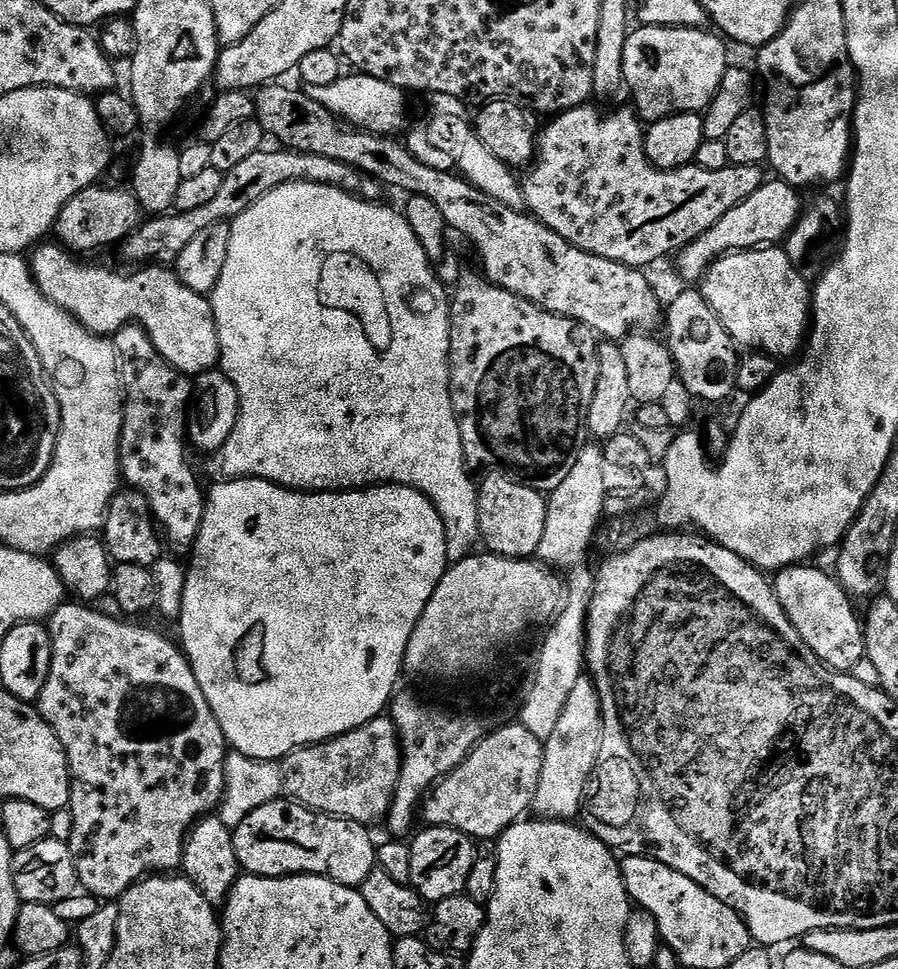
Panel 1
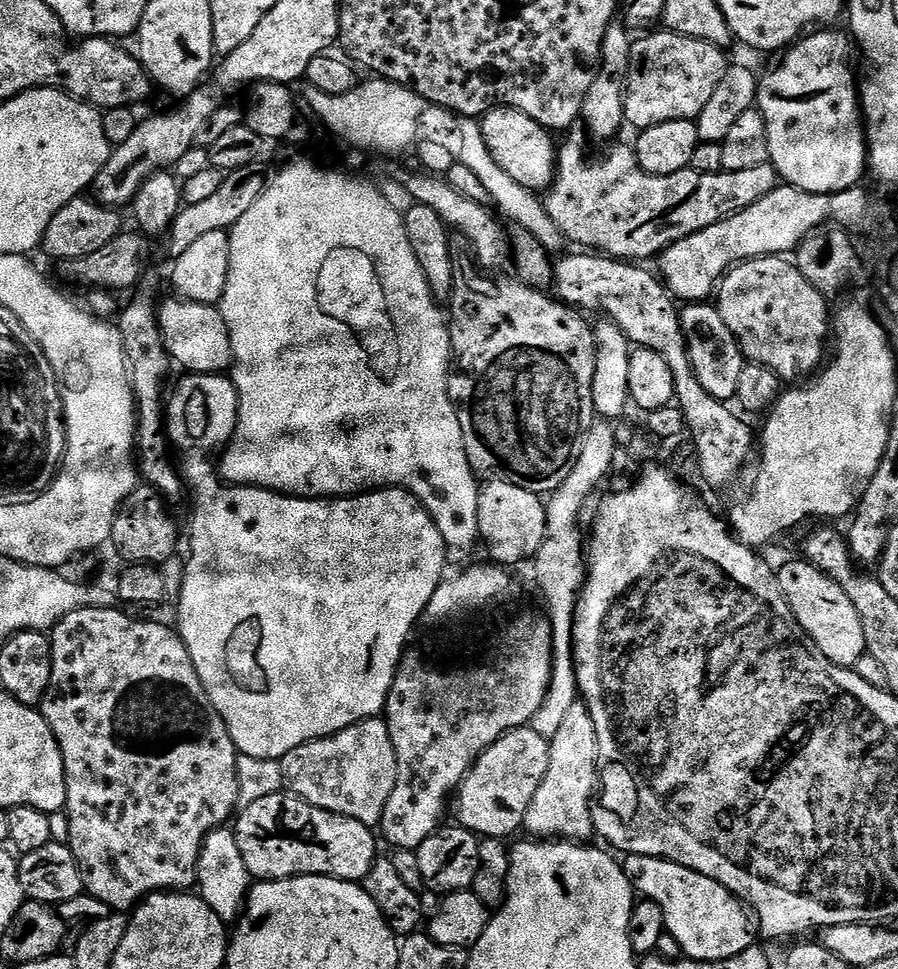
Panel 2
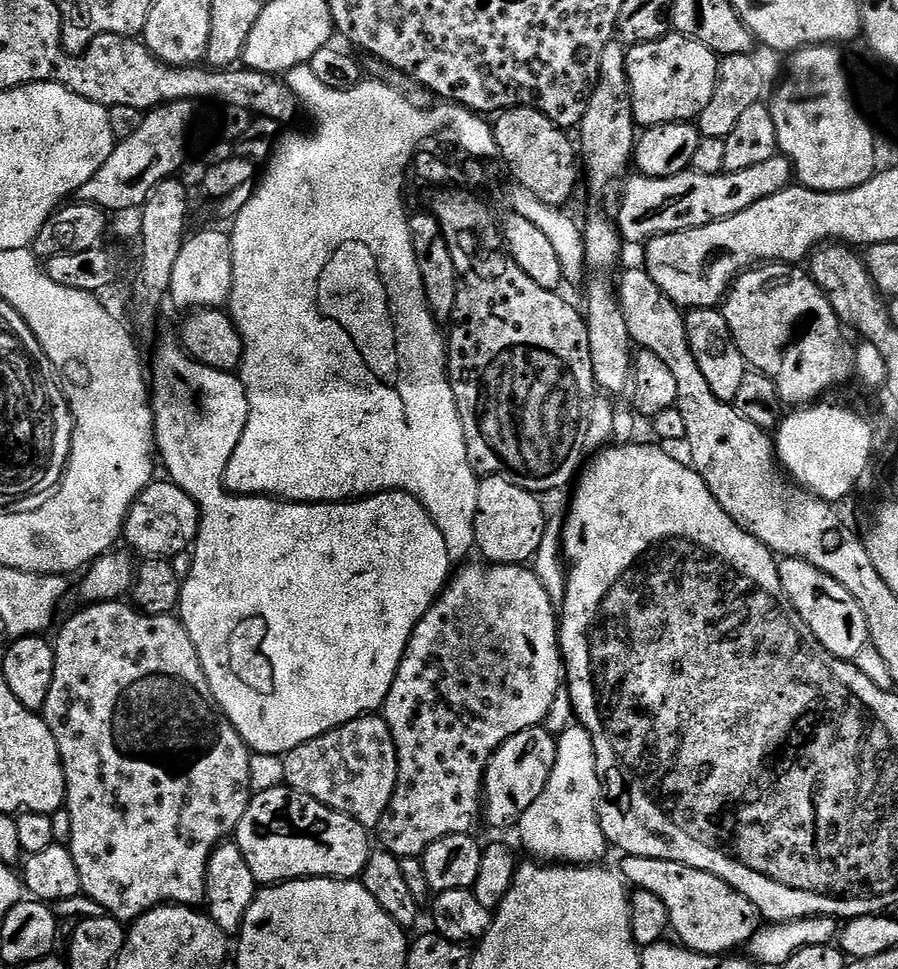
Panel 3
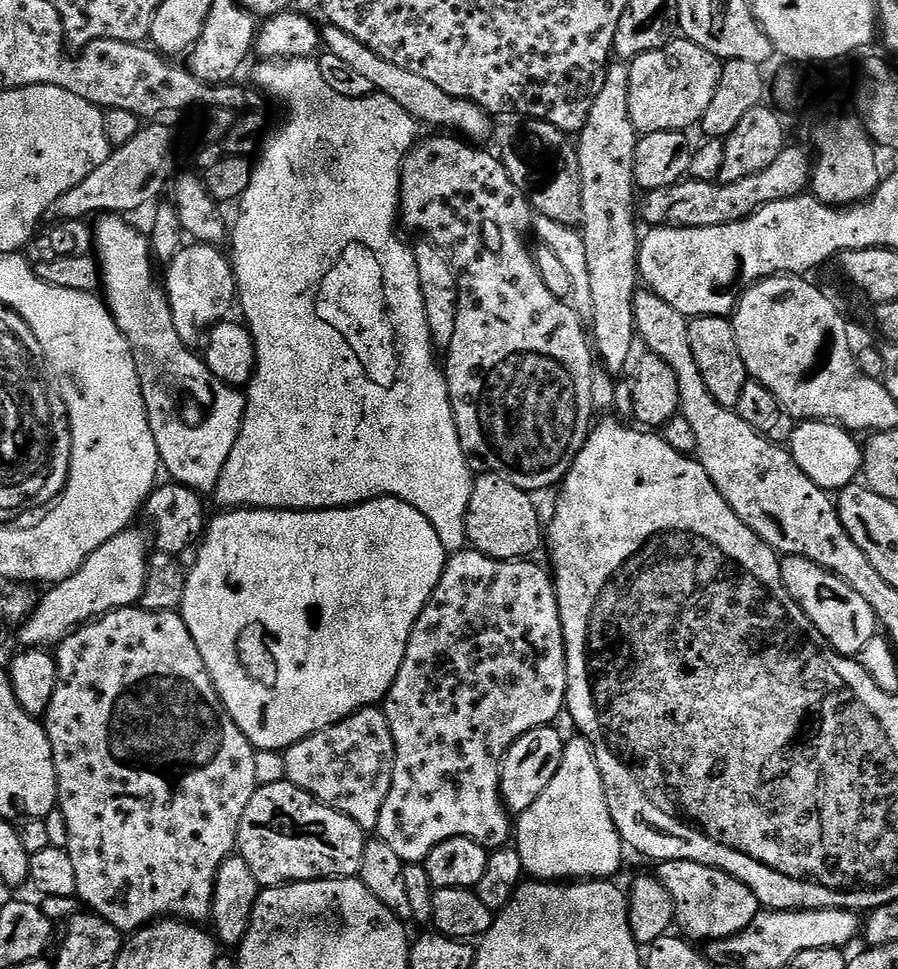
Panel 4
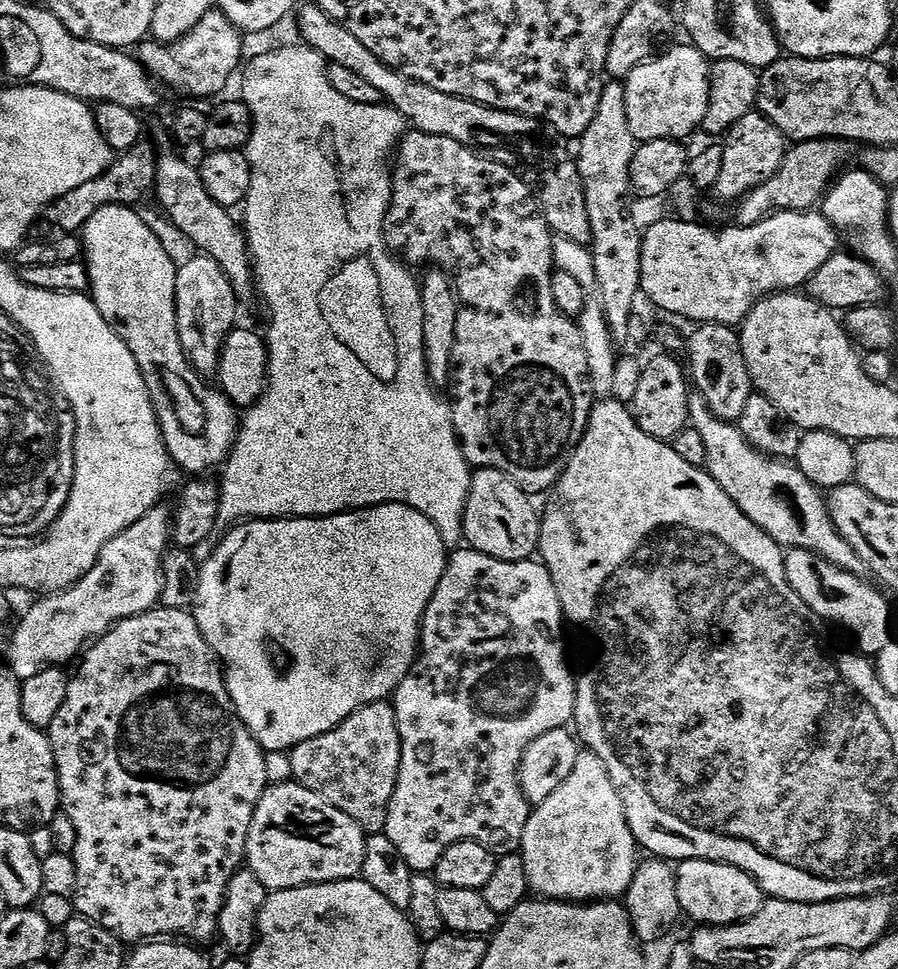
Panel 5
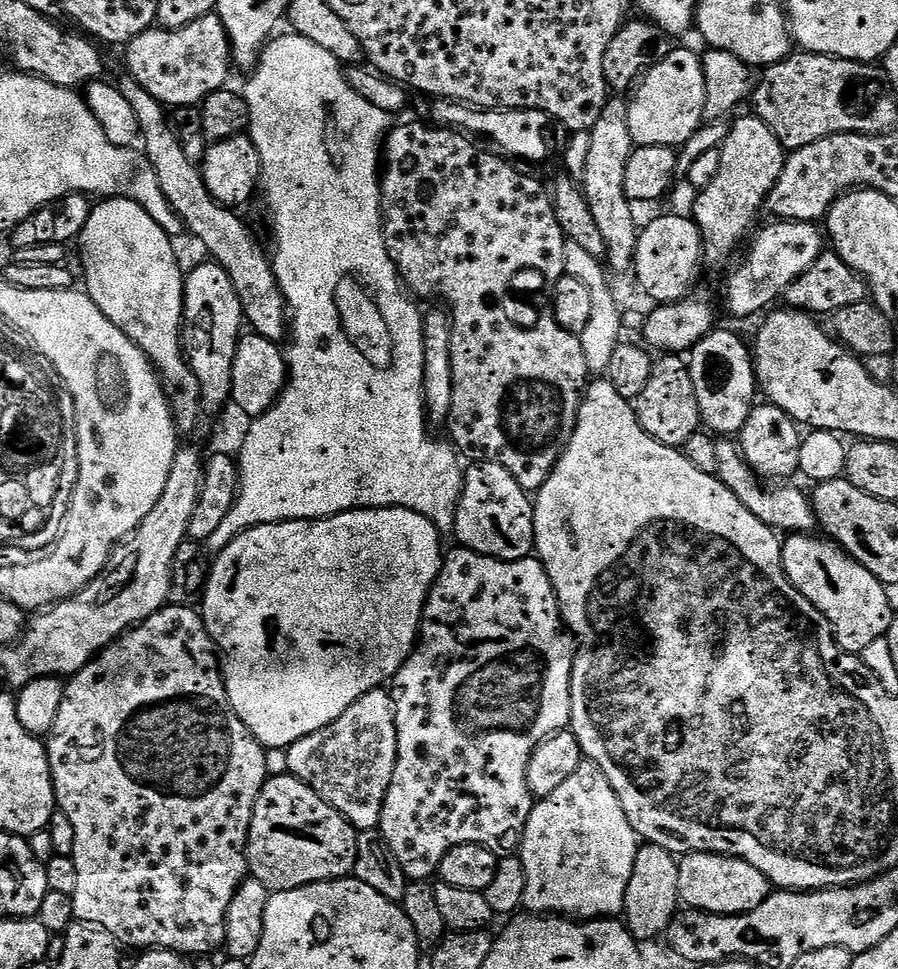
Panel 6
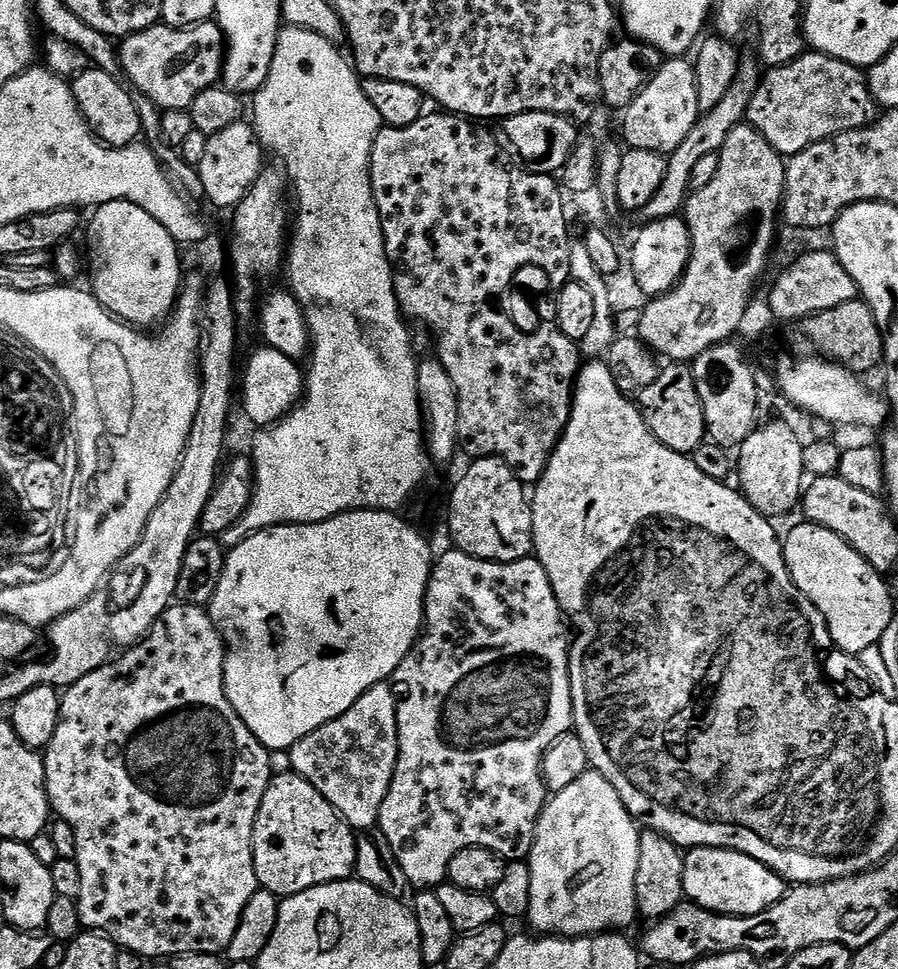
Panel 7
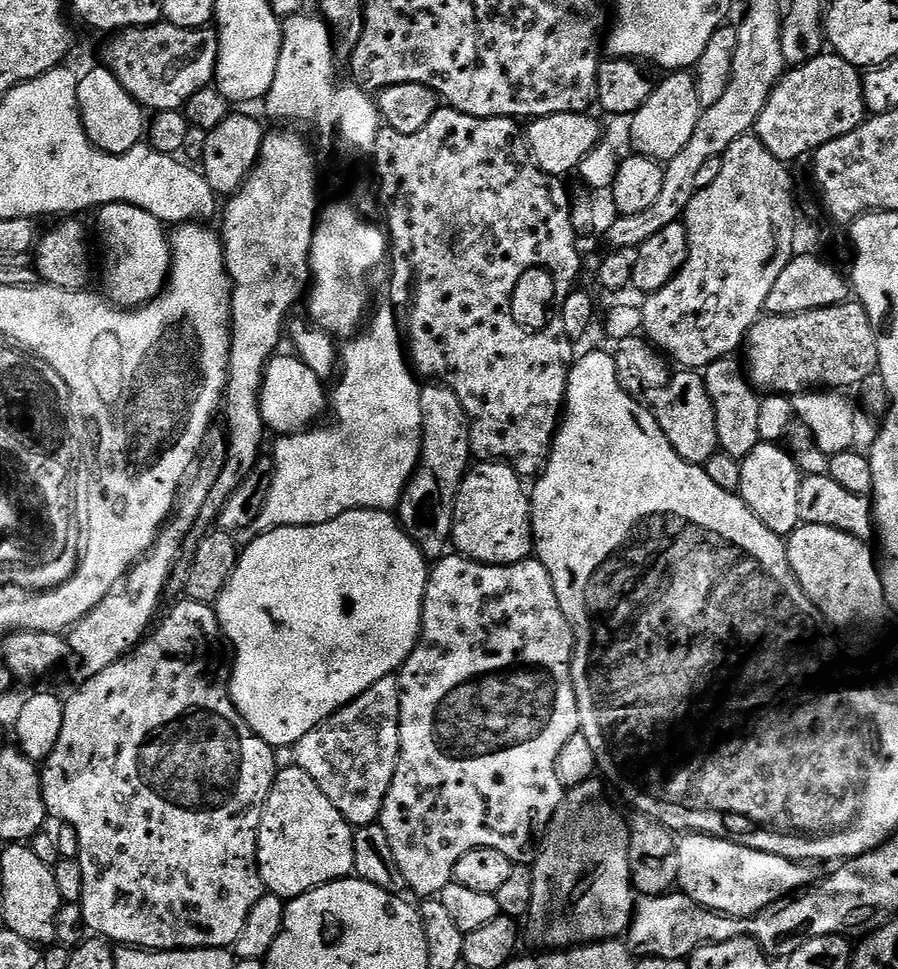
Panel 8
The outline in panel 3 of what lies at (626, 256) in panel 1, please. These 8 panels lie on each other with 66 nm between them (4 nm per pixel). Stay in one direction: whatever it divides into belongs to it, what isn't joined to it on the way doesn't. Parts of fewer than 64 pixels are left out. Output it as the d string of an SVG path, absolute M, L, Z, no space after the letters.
M779 154L766 158L766 162L758 162L758 166L746 166L746 170L737 172L722 171L717 176L693 170L674 174L674 178L632 174L623 181L624 193L620 196L620 209L614 212L614 219L621 237L629 245L644 246L659 236L710 226L734 214L742 214L742 210L750 210L750 206L762 202L762 198L770 198L770 194L778 194L789 187L793 180L792 163Z

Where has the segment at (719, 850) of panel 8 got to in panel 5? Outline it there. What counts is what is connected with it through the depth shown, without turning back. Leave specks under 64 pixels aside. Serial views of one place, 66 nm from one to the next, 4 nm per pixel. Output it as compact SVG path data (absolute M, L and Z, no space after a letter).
M681 860L675 865L676 885L680 911L700 926L710 924L737 924L754 918L754 914L764 905L765 894L760 883L750 874L722 862L709 860Z

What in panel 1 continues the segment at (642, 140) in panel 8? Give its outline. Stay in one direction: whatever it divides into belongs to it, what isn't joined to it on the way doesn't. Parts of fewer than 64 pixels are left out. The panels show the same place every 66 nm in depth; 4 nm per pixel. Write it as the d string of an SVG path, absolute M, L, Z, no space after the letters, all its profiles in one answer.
M640 26L629 31L624 51L624 82L632 91L631 103L641 121L651 122L673 116L679 112L703 113L710 106L714 94L722 86L722 78L729 70L728 48L723 35L702 28L650 28Z

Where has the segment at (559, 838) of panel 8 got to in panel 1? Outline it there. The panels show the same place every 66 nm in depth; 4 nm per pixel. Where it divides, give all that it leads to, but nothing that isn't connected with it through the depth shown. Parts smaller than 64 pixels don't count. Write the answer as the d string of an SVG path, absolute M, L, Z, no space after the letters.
M585 674L578 678L570 698L566 698L566 707L558 718L558 727L554 729L554 734L550 734L550 738L544 741L542 778L538 778L534 805L535 811L540 811L537 813L541 817L569 822L577 819L580 807L583 804L585 807L586 793L594 780L598 754L602 750L603 733L604 719L600 695L591 675Z

